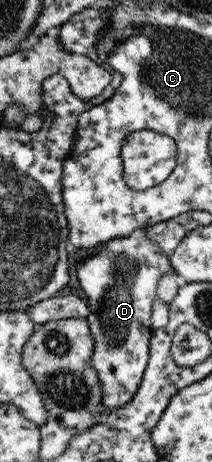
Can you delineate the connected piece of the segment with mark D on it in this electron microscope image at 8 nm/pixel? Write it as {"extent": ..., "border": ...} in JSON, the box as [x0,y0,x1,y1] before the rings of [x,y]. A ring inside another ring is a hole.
{"extent":[78,227,172,415],"border":[[[142,227],[126,237],[110,240],[96,254],[98,260],[119,262],[86,260],[78,270],[80,286],[88,296],[90,313],[86,320],[94,338],[91,366],[104,392],[104,415],[128,404],[140,387],[148,367],[149,343],[154,332],[151,315],[152,304],[157,298],[158,280],[172,272],[169,254],[162,253],[160,247],[148,237],[148,230],[150,227]]]}

